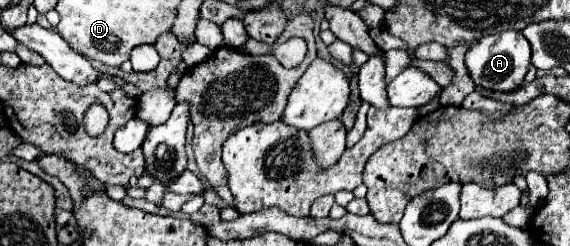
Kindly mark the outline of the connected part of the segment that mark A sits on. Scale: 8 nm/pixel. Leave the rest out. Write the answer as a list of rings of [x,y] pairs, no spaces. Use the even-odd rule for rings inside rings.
[[[505,31],[499,35],[483,37],[481,41],[473,43],[465,55],[465,65],[469,69],[473,83],[487,91],[511,91],[521,87],[529,63],[531,63],[529,41],[523,37],[521,31]]]

